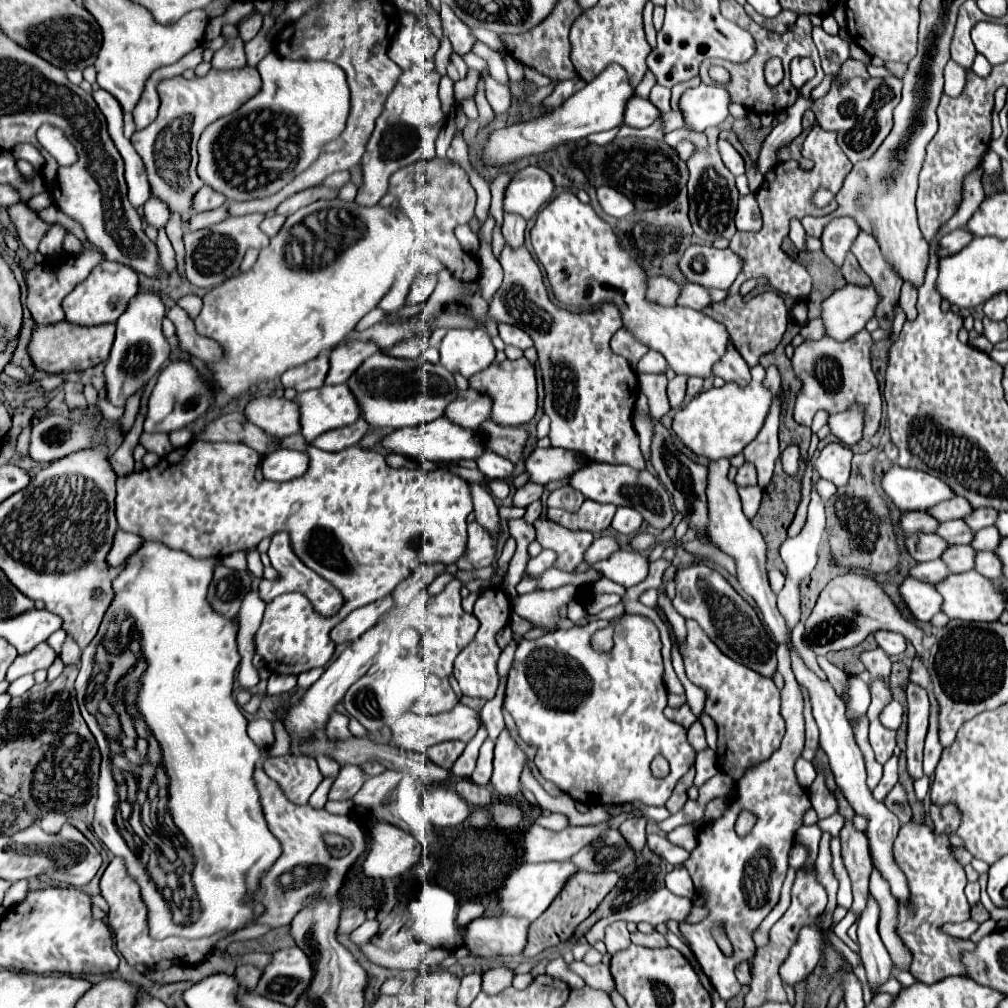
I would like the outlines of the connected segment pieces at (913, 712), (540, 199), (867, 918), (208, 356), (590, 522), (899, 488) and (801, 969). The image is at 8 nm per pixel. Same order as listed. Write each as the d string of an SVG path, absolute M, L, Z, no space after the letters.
M908 685L908 735L906 735L906 759L908 759L908 773L916 781L922 773L922 747L924 737L928 731L928 713L930 703L926 689L918 685Z
M528 165L516 171L512 183L504 193L504 211L518 213L524 219L530 219L538 209L550 201L554 193L552 177L534 165Z
M870 897L868 909L858 919L858 945L872 997L876 997L878 987L884 985L892 975L892 959L888 957L888 951L880 941L876 921L878 921L878 905Z
M174 305L168 311L168 319L176 325L176 335L180 341L180 349L184 353L188 353L190 357L196 357L204 363L212 363L212 361L220 359L220 355L222 355L220 345L216 345L216 341L212 341L208 337L198 335L194 321L188 317L188 313L182 307Z
M586 499L576 513L570 513L564 509L548 509L548 519L556 521L562 527L572 529L572 531L600 533L610 527L614 513L616 513L616 505L596 503L596 501Z
M892 465L892 469L884 473L882 489L902 511L926 511L956 497L956 493L938 477L900 465Z
M802 927L796 945L790 951L790 957L780 967L782 981L788 985L796 985L798 981L806 979L818 965L824 943L826 943L826 929Z

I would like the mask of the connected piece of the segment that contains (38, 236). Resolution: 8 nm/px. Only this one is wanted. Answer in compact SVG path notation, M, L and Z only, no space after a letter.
M22 203L7 207L7 211L12 223L14 223L19 241L25 245L30 253L35 253L38 250L39 242L49 230L51 224L40 219Z

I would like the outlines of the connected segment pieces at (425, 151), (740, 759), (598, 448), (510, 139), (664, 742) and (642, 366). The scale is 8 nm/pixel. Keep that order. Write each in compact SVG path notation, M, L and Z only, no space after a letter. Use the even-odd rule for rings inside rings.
M408 69L400 75L394 91L386 101L384 113L376 121L376 129L366 145L366 153L362 157L362 173L364 185L358 189L356 203L360 205L378 205L378 201L388 193L388 179L398 169L416 163L430 161L436 157L434 143L442 127L446 125L446 115L442 111L442 103L438 97L440 75L436 71Z
M688 619L686 627L686 645L680 647L686 675L694 685L706 691L704 711L718 725L718 767L722 773L730 775L734 783L738 783L750 767L766 761L780 747L780 741L784 737L780 689L772 679L758 675L756 671L732 661L720 649L716 649L712 639L706 637L696 621Z
M504 245L498 261L504 269L504 281L488 301L488 319L498 323L512 323L524 329L534 339L542 377L544 377L544 391L546 391L544 413L552 419L550 435L548 435L552 447L582 451L588 459L600 463L622 463L634 469L644 469L646 461L640 453L638 435L632 427L632 411L638 397L638 379L636 373L630 369L628 361L624 361L624 357L612 353L610 349L612 335L622 327L618 309L614 305L602 305L596 311L570 313L566 309L556 307L548 299L548 291L544 287L540 267L536 265L536 261L532 259L530 251L524 245L518 249Z
M610 65L594 81L590 81L582 91L566 99L558 109L534 121L494 131L486 143L486 157L488 157L486 161L488 165L506 165L520 157L544 153L552 147L558 147L560 143L576 141L598 131L610 131L614 127L620 127L624 123L624 111L630 97L634 97L634 87L630 85L628 73L620 65Z
M620 615L618 621L614 623L614 649L610 653L598 653L590 647L590 635L596 631L596 629L602 629L602 627L608 627L610 621L590 621L588 625L584 627L572 627L572 629L558 629L556 633L548 633L548 635L542 635L534 641L528 641L528 639L522 639L518 649L516 649L516 655L514 655L514 661L512 661L512 667L510 667L510 673L508 673L508 683L506 683L506 697L504 697L504 707L510 711L510 715L514 717L516 721L516 727L518 727L518 735L520 739L534 747L536 749L536 757L534 757L534 763L538 767L538 771L542 773L544 779L552 781L556 787L560 787L564 793L568 793L574 801L580 801L580 803L586 803L586 805L624 805L624 803L632 803L632 801L644 801L648 805L664 805L676 785L676 781L694 765L696 761L696 751L694 747L688 743L686 739L686 727L682 727L680 723L674 723L670 719L664 717L664 707L666 707L666 687L664 687L664 679L662 679L662 673L664 673L664 667L662 667L662 655L660 655L660 649L662 649L662 643L660 643L660 633L656 629L656 625L648 619L648 617L642 617L642 615ZM656 755L662 755L668 763L670 763L670 775L664 777L664 779L656 779L652 777L650 773L650 763Z
M648 351L638 363L638 373L664 373L666 369L668 363L658 351Z

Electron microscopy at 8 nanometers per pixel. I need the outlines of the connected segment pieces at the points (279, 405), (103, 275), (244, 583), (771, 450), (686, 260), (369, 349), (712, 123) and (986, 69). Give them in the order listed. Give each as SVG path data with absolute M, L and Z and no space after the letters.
M258 397L244 409L248 421L274 437L290 437L300 433L300 407L296 401L278 397Z
M102 261L92 269L92 273L66 297L64 313L66 321L76 325L98 325L98 323L114 323L128 307L130 299L134 299L140 291L138 273L128 269L128 265L118 265L114 261Z
M220 567L216 569L212 585L208 589L208 601L216 611L234 619L238 617L240 605L250 591L252 591L252 575L248 571Z
M774 399L764 427L760 429L758 437L744 449L746 461L756 467L758 487L760 489L768 487L768 483L772 479L772 473L774 473L776 459L780 457L780 449L778 449L778 415L780 415L778 399Z
M690 245L680 261L680 269L688 281L710 289L730 289L742 265L744 259L732 253L732 249L704 245Z
M350 339L348 343L334 347L330 353L330 371L326 375L324 385L346 383L348 377L362 365L362 361L366 361L378 349L380 347L376 347L372 341L358 339Z
M700 83L694 89L684 91L680 97L680 111L684 113L684 123L694 131L704 131L706 127L718 127L730 115L730 95L722 85Z
M978 55L976 61L974 61L974 65L972 65L972 71L976 75L980 75L980 77L988 77L990 75L990 69L992 69L992 65L986 61L986 57L984 55Z

